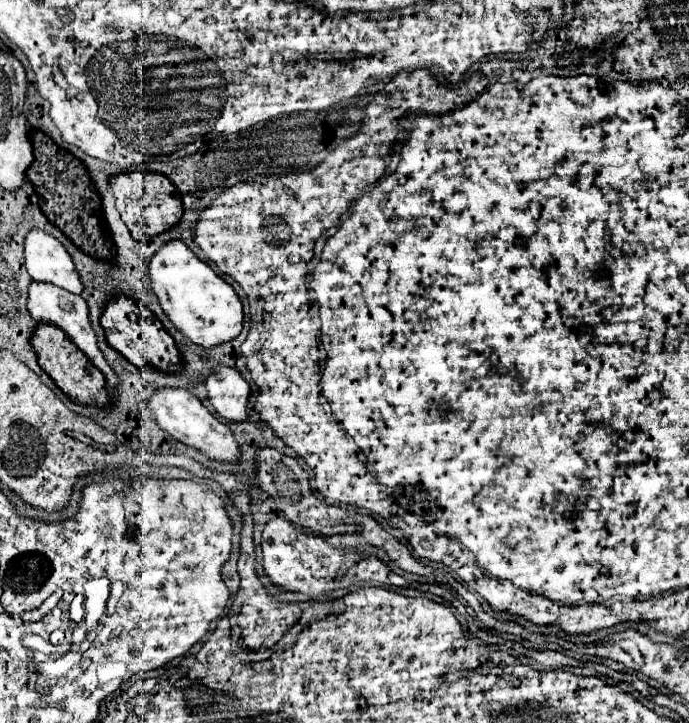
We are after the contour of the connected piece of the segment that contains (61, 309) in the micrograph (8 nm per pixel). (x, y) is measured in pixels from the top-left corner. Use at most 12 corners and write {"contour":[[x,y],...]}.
{"contour":[[29,284],[29,312],[61,328],[119,390],[103,358],[81,296],[51,284]]}

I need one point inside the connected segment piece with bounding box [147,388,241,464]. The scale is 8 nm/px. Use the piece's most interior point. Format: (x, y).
(177, 411)

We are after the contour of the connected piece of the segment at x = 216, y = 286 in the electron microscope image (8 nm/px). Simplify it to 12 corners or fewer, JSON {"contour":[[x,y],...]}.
{"contour":[[181,240],[149,264],[167,318],[193,344],[235,340],[243,304]]}

